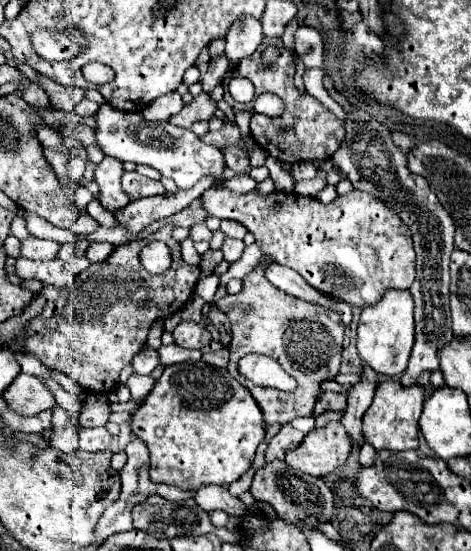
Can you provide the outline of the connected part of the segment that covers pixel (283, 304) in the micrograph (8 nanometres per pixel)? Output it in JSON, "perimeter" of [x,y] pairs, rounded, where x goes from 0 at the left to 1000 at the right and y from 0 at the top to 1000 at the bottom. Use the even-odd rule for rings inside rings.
{"perimeter":[[[546,483],[516,505],[516,526],[507,534],[486,534],[456,548],[456,555],[478,566],[490,584],[495,617],[486,624],[490,653],[486,653],[486,679],[499,690],[516,690],[503,672],[503,653],[524,642],[563,642],[584,650],[597,668],[631,690],[631,704],[622,711],[597,711],[588,704],[558,704],[533,693],[516,701],[537,715],[546,733],[558,744],[563,766],[597,766],[609,770],[635,755],[660,755],[673,719],[682,715],[682,693],[707,690],[724,664],[724,635],[728,635],[728,603],[732,588],[724,574],[703,559],[682,559],[677,552],[631,544],[571,515],[558,497],[558,486]]]}

